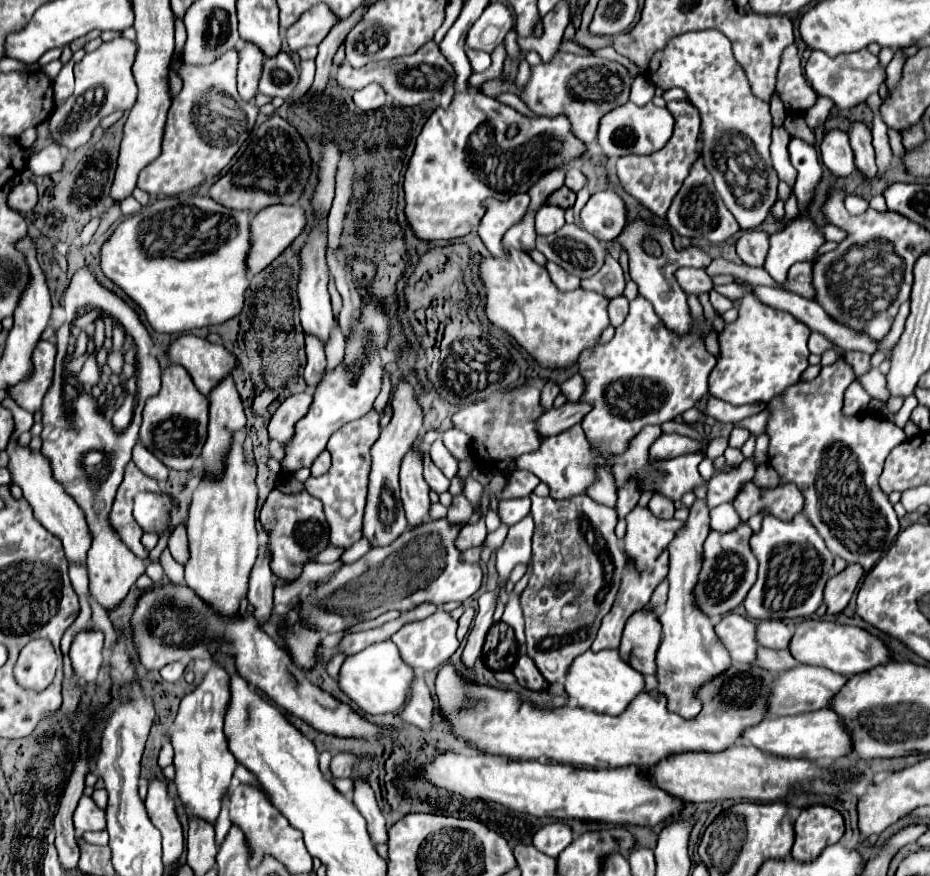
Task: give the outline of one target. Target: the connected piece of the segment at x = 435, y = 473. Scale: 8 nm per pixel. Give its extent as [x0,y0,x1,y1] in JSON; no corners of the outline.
[424,452,450,494]

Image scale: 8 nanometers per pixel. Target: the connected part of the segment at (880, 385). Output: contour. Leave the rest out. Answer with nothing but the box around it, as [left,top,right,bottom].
[858,368,888,402]

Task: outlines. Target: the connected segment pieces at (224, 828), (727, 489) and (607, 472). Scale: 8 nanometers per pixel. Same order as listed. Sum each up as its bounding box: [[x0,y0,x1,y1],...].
[[216,792,230,846],[706,460,756,508],[586,466,616,508]]

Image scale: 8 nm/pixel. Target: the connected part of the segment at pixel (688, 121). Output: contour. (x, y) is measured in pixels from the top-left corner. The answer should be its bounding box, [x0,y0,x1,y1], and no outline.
[616,102,700,218]

